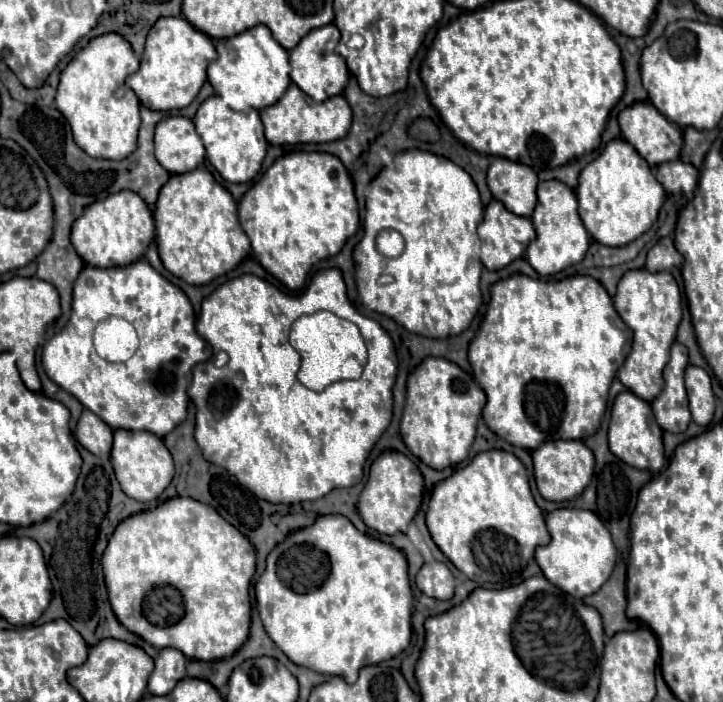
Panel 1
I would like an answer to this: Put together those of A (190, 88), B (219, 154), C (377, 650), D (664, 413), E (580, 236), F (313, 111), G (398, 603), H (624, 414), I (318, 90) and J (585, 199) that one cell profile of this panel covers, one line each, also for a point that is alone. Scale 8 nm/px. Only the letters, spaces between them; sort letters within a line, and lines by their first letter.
A
B
C G
D
E
F
H
I
J

